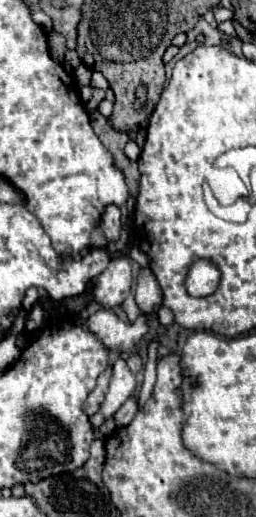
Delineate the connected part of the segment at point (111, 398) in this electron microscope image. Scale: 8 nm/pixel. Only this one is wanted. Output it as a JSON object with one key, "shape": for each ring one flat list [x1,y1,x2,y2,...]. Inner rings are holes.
{"shape":[[118,357,114,363,114,373,110,379,110,391,106,395,106,401,102,403,100,411,90,417,90,423,94,425,94,429,100,427,106,419,110,419,118,411,118,407,134,393,134,389,136,389,134,373,128,369,126,361]]}

